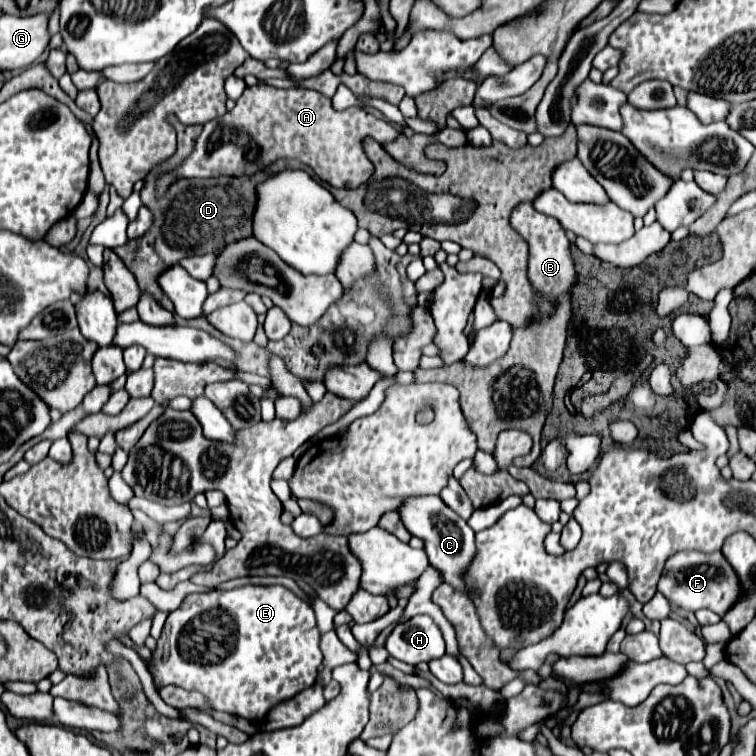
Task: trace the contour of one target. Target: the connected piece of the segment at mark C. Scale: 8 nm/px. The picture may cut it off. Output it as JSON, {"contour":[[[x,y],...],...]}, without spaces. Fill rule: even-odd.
{"contour":[[[419,495],[419,497],[407,497],[397,509],[401,523],[405,529],[423,539],[425,551],[429,555],[429,563],[441,571],[445,583],[455,585],[455,589],[461,589],[465,593],[463,585],[463,573],[471,563],[471,557],[475,555],[475,533],[467,525],[465,519],[461,519],[449,505],[443,503],[439,495]]]}

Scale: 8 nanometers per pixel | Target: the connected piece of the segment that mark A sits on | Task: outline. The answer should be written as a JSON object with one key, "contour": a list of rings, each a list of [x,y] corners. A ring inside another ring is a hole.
{"contour":[[[263,81],[247,87],[237,105],[223,117],[203,125],[193,153],[173,173],[161,177],[159,191],[163,193],[177,177],[219,177],[219,175],[251,175],[271,165],[275,159],[291,157],[309,165],[315,175],[343,189],[355,189],[371,177],[371,161],[363,153],[363,137],[373,137],[379,143],[397,137],[387,121],[365,113],[361,107],[335,111],[331,99],[311,89],[277,89]]]}

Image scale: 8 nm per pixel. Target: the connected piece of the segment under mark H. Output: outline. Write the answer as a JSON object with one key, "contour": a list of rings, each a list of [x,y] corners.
{"contour":[[[415,615],[397,625],[385,643],[391,657],[417,665],[445,655],[445,641],[441,629],[429,615]]]}

